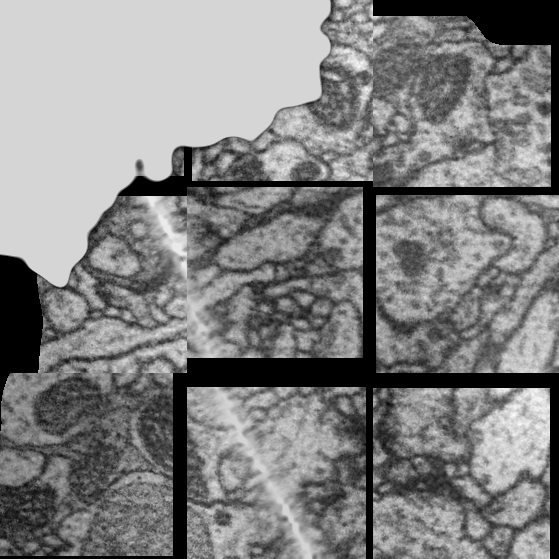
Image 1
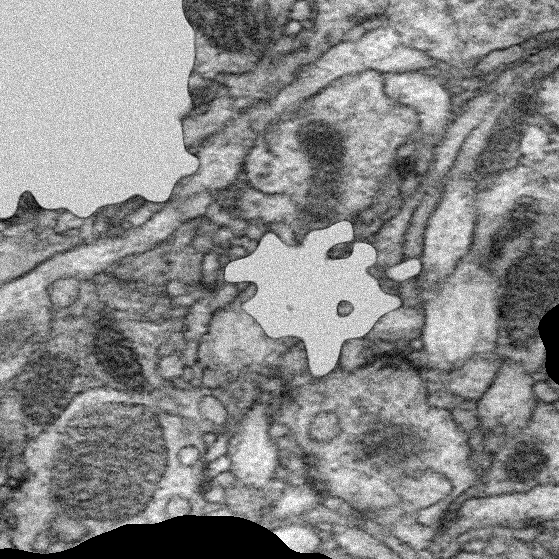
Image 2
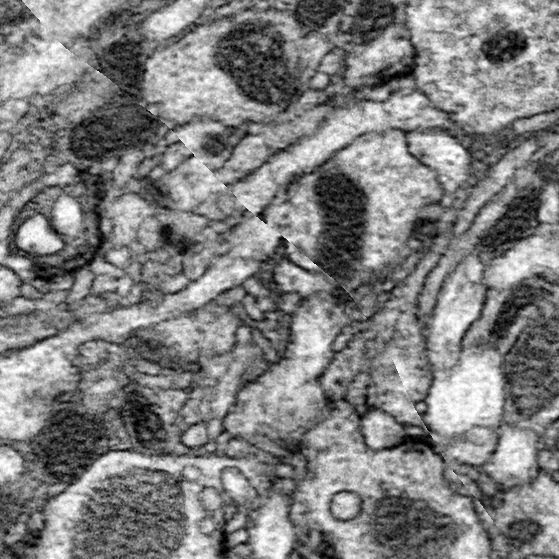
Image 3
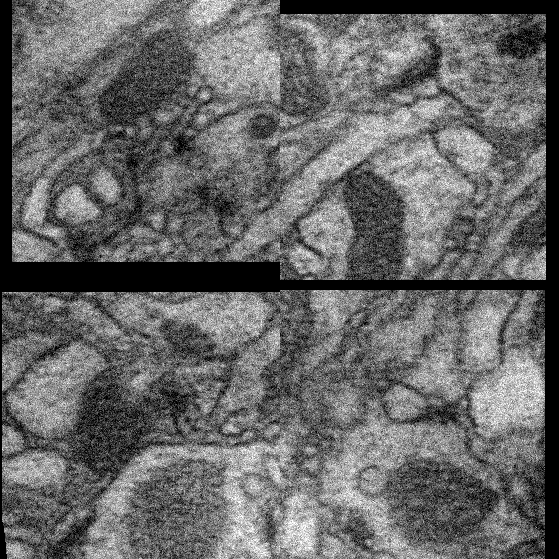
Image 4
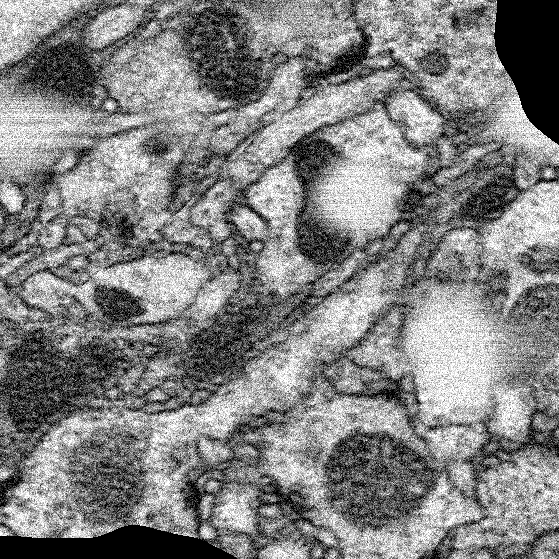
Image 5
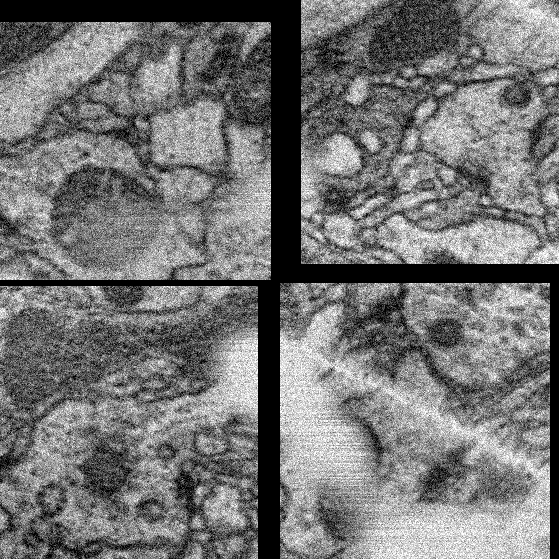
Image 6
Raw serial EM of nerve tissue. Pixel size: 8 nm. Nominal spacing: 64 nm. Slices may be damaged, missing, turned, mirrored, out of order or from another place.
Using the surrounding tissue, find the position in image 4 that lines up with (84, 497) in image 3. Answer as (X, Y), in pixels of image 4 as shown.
(127, 492)

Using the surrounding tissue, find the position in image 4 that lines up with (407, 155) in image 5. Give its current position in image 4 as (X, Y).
(456, 183)

